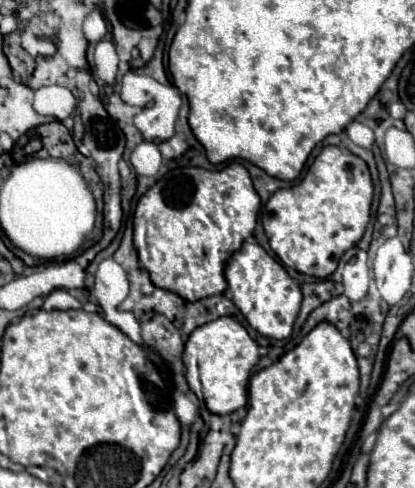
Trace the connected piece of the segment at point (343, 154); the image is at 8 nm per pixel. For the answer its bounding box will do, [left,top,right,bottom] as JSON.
[261,145,373,279]

